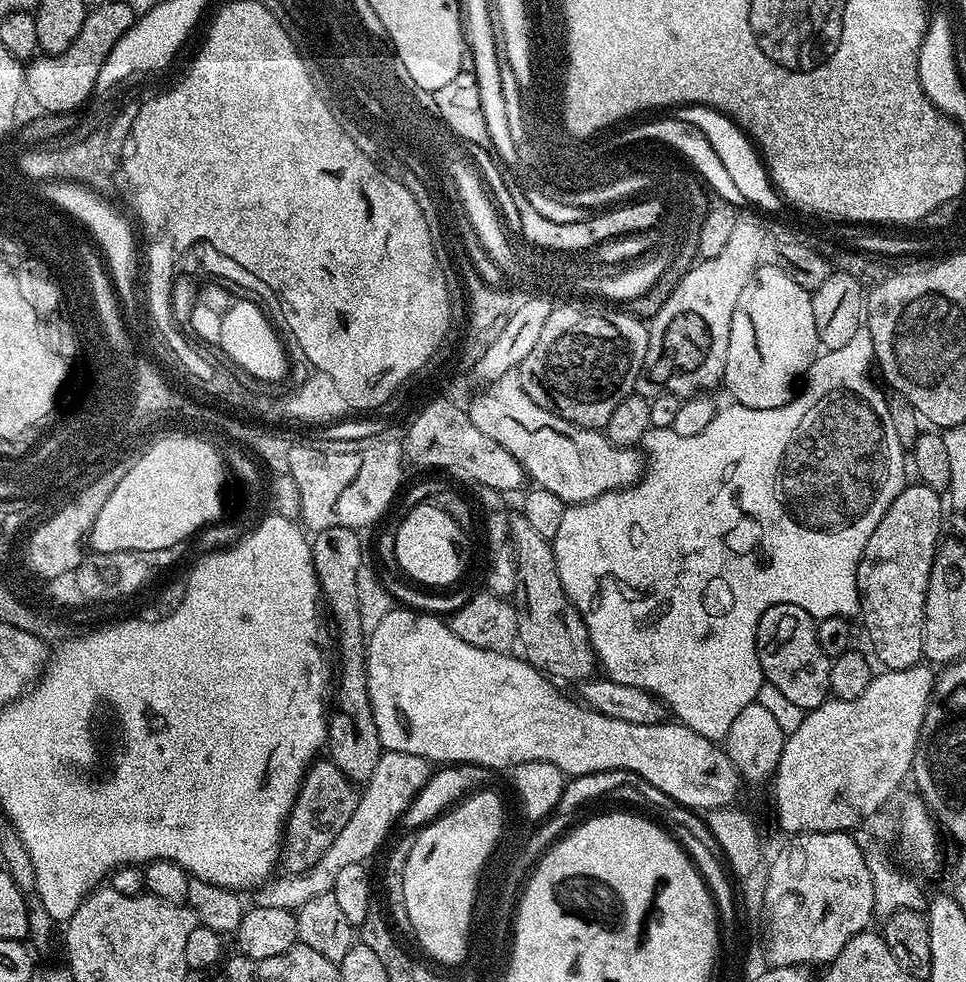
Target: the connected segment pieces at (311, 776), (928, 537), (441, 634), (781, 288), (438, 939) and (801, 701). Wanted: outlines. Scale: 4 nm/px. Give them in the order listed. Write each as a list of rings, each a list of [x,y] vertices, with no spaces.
[[[320,758],[309,764],[288,821],[284,823],[283,871],[291,874],[310,870],[310,866],[314,866],[314,862],[318,862],[318,858],[330,850],[330,842],[342,834],[342,826],[350,822],[350,814],[354,814],[357,799],[357,785],[346,774],[342,774],[342,770],[331,759]]]
[[[919,482],[909,483],[890,502],[882,522],[874,526],[874,534],[870,534],[870,542],[866,542],[866,550],[858,562],[856,585],[860,595],[859,619],[864,620],[864,628],[868,631],[868,640],[876,651],[878,659],[884,663],[885,669],[897,672],[917,667],[921,663],[922,626],[926,614],[926,598],[928,597],[928,575],[936,557],[936,549],[941,543],[940,536],[940,499],[941,493],[930,486]]]
[[[401,606],[394,607],[366,640],[368,693],[374,710],[374,722],[378,726],[381,749],[389,752],[401,752],[402,754],[418,754],[418,758],[426,758],[440,766],[480,765],[487,770],[493,770],[493,768],[511,770],[522,762],[550,762],[554,766],[558,766],[558,770],[562,770],[565,777],[568,778],[588,776],[592,772],[631,772],[646,782],[650,782],[650,786],[662,790],[662,794],[666,794],[685,809],[704,808],[703,810],[711,810],[713,808],[726,808],[737,803],[736,795],[740,792],[742,777],[737,772],[734,762],[730,762],[727,751],[717,741],[708,740],[702,734],[690,730],[685,724],[679,722],[665,722],[650,726],[638,726],[634,722],[618,722],[618,718],[610,718],[606,714],[596,712],[593,708],[581,703],[579,699],[573,698],[571,700],[570,697],[563,696],[548,676],[536,669],[534,665],[528,664],[528,661],[519,655],[517,657],[512,655],[508,652],[482,650],[478,646],[470,646],[470,642],[462,642],[462,638],[458,638],[458,634],[454,634],[451,627],[445,621],[443,624],[438,617],[423,616],[420,612],[411,612],[410,609],[401,608]]]
[[[761,263],[752,280],[746,282],[746,290],[738,294],[738,306],[734,306],[723,387],[728,387],[735,403],[747,408],[780,408],[792,399],[798,381],[812,367],[817,355],[812,293],[802,290],[790,274],[781,270],[779,263]]]
[[[477,791],[447,809],[443,814],[425,824],[415,833],[410,858],[406,858],[404,893],[408,928],[416,940],[432,956],[440,956],[444,964],[460,964],[466,960],[466,933],[472,927],[472,883],[476,868],[484,861],[484,852],[496,836],[496,825],[506,818],[504,804],[492,792]]]
[[[775,604],[762,614],[756,631],[756,657],[765,681],[780,691],[784,700],[796,708],[811,710],[829,699],[828,679],[832,660],[818,646],[817,621],[802,606]]]

